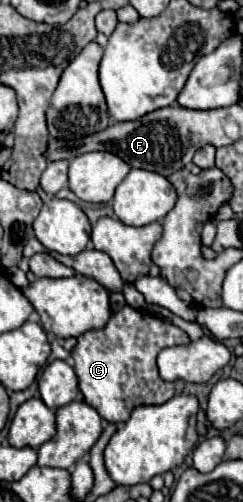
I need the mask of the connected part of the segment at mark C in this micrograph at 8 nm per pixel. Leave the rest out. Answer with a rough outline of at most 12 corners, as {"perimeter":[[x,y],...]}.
{"perimeter":[[124,306],[78,336],[84,402],[114,424],[158,406],[156,356],[190,344],[174,324]]}

